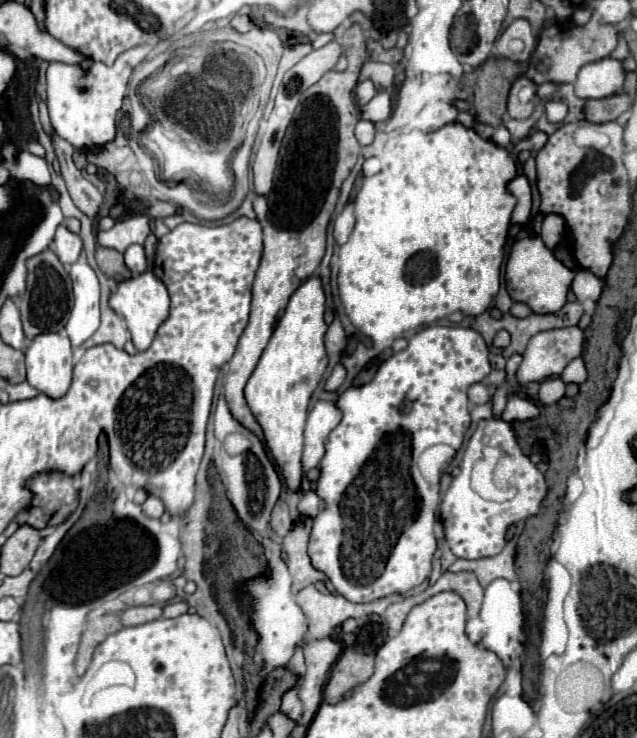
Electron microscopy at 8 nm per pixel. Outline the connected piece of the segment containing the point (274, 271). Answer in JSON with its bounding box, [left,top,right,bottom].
[225,25,367,439]

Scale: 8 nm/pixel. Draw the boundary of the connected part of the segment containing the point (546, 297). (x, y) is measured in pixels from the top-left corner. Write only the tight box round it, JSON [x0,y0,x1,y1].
[505,213,577,315]

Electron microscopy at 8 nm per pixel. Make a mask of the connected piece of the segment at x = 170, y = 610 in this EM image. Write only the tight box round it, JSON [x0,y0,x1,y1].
[163,601,189,617]

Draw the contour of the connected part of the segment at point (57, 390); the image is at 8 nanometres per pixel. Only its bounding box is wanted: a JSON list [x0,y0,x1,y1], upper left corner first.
[25,333,73,399]

